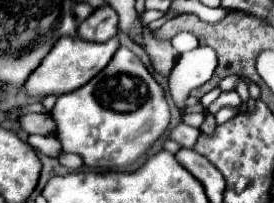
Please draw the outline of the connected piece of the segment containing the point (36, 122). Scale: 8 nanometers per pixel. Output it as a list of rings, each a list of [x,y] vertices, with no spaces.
[[[25,114],[20,124],[27,134],[41,134],[41,136],[55,136],[55,122],[49,114]]]

